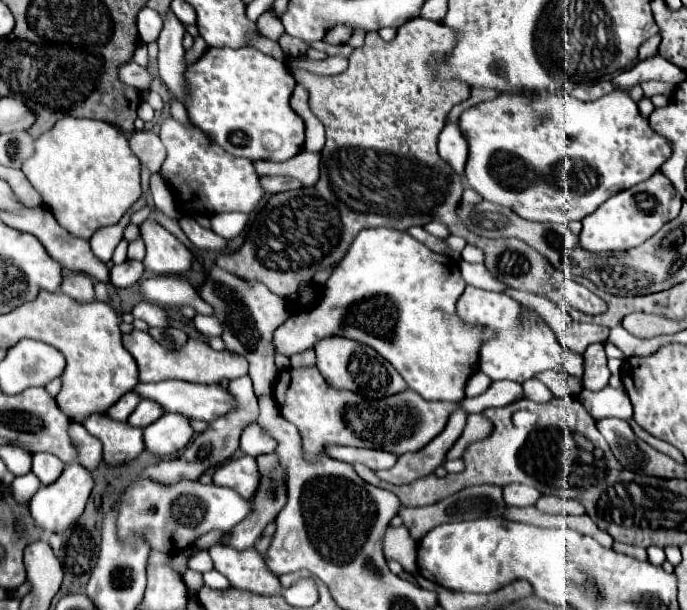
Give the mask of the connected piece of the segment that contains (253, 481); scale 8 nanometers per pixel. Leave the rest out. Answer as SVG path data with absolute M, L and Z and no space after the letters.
M239 457L219 465L213 473L213 483L229 489L237 489L237 493L249 499L259 485L259 471L253 457Z

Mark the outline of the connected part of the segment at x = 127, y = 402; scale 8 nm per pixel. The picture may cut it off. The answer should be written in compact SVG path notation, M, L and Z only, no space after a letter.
M125 393L115 405L109 407L107 415L113 419L113 421L127 421L127 417L133 413L133 409L139 405L139 395L137 393Z

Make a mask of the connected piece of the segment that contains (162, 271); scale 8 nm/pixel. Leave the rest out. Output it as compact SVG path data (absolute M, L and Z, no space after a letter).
M153 217L145 219L139 229L147 247L143 265L149 271L155 275L181 275L191 267L191 251Z

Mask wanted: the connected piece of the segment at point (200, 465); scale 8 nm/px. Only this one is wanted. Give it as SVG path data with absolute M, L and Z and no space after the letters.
M248 374L241 377L241 379L229 381L227 391L235 397L235 409L231 409L231 413L227 413L227 415L217 417L215 421L211 421L211 423L209 423L209 429L203 431L203 433L199 433L199 435L187 445L187 449L183 451L181 459L167 459L167 461L161 461L159 465L151 465L151 467L147 467L137 479L149 477L149 479L155 479L155 481L159 481L159 483L175 483L175 481L179 481L181 477L185 477L185 479L199 479L199 475L201 475L203 471L207 471L209 467L215 467L215 465L223 463L225 459L229 459L229 457L237 451L237 447L239 447L241 431L243 431L249 423L258 420L259 405L258 399L255 397L255 393L253 393L253 384Z

